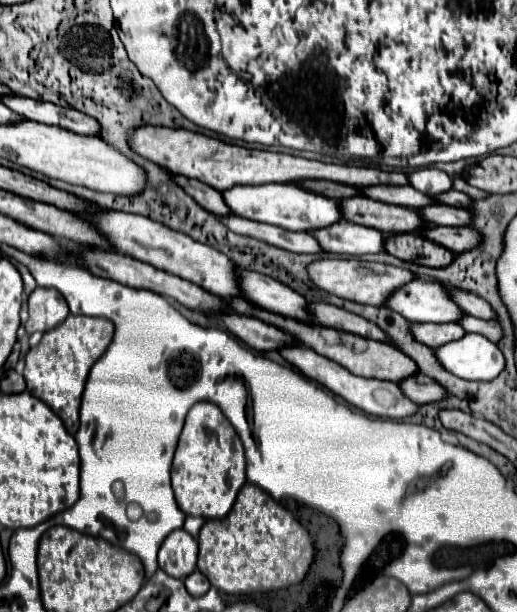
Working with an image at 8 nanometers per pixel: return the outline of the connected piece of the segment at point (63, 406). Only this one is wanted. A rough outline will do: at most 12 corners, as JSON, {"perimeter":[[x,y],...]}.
{"perimeter":[[67,316],[25,356],[27,392],[79,428],[107,318]]}

